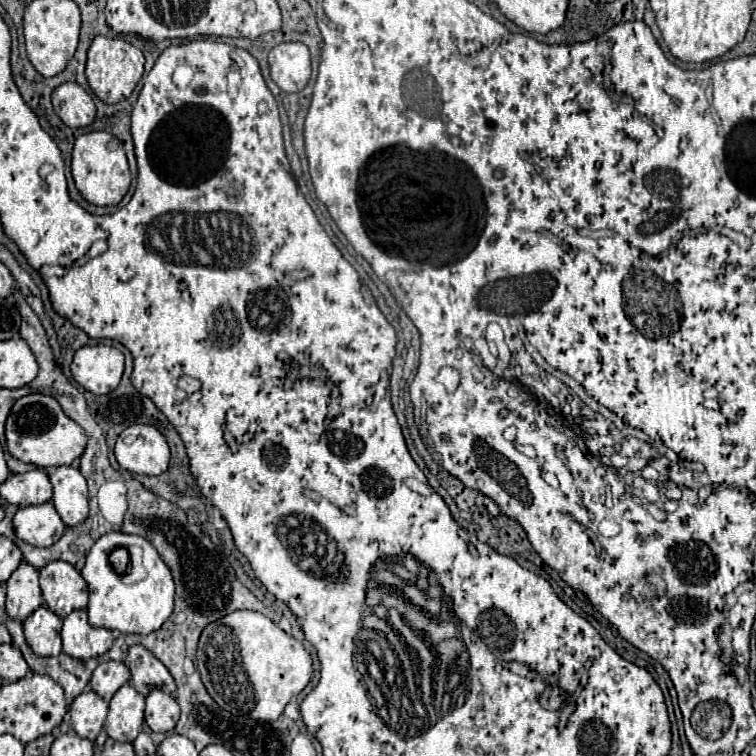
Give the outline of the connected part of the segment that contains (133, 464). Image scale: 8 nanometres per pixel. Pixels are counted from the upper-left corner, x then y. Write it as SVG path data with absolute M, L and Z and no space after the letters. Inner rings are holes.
M130 425L130 429L120 433L114 455L122 469L140 475L160 475L168 467L170 445L156 427Z

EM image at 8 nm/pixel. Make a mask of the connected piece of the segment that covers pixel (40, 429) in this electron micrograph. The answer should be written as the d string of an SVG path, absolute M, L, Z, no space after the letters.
M30 393L18 399L6 421L6 445L12 457L32 463L36 467L60 467L72 465L86 447L84 429L72 421L60 407L60 403L44 393Z

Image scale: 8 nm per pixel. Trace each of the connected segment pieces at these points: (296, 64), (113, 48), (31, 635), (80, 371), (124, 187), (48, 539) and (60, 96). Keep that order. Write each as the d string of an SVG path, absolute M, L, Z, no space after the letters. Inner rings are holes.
M280 43L268 53L270 75L284 93L298 93L310 79L310 51L304 43Z
M96 37L88 49L86 79L104 103L120 103L132 95L144 73L144 53L120 37Z
M46 605L38 607L26 621L24 621L24 637L32 651L42 657L56 657L62 651L60 639L62 619L52 613Z
M86 345L74 353L72 377L90 393L104 395L118 387L124 355L110 345Z
M108 131L84 133L74 141L72 177L80 195L92 205L118 205L130 187L130 169L124 147L118 137Z
M48 501L42 505L20 507L14 515L14 529L22 541L36 547L50 547L62 537L66 525L58 517L54 503Z
M74 81L62 83L52 91L52 105L56 115L68 127L86 127L96 117L92 97Z

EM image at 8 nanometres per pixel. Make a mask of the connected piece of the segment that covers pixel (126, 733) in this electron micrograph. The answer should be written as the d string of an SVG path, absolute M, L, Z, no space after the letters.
M130 683L122 685L110 699L110 711L104 723L106 733L116 741L134 741L144 725L144 695Z

